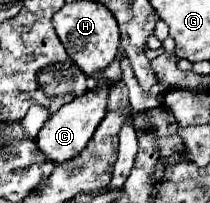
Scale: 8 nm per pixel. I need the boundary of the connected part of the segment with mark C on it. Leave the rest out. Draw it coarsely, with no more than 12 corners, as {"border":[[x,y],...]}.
{"border":[[107,83],[73,99],[45,121],[35,143],[53,165],[77,157],[107,113]]}

